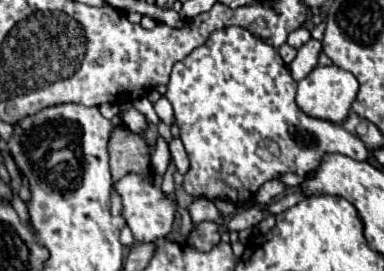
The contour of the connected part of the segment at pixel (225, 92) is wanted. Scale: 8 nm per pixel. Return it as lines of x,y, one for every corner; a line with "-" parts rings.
230,26
216,30
204,46
192,50
184,60
180,60
172,70
168,92
164,96
174,108
180,138
190,158
184,188
194,198
214,200
222,196
230,198
234,204
244,204
266,180
278,178
278,174
294,172
298,176
306,176
318,166
322,154
326,152
342,154
360,162
368,158
368,148
356,134
346,132
340,124
306,116
296,106
296,82
290,78
290,72
276,48
252,36
244,28

